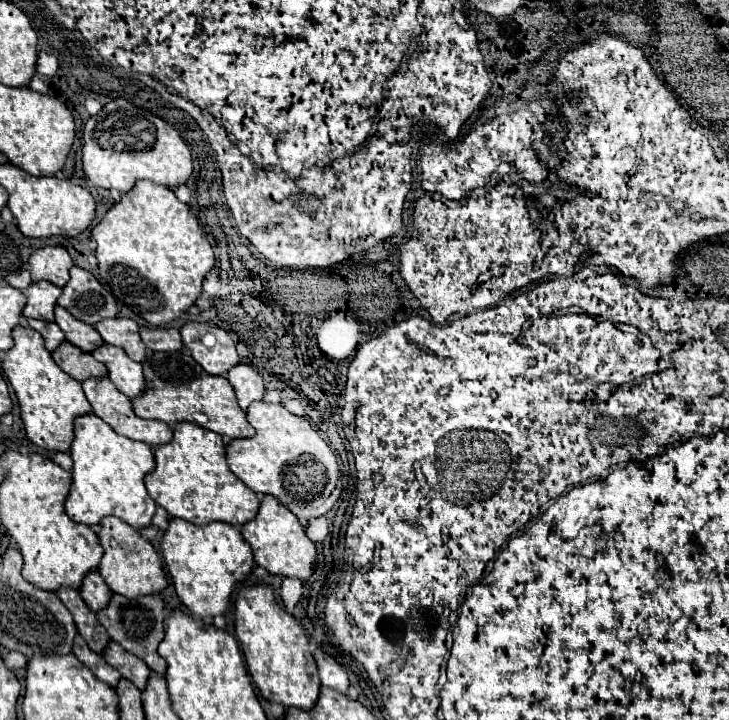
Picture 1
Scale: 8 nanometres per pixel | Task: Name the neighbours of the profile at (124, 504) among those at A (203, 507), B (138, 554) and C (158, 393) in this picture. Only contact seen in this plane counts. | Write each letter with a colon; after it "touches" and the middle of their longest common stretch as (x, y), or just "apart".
A: touches (147, 475)
B: touches (120, 520)
C: apart

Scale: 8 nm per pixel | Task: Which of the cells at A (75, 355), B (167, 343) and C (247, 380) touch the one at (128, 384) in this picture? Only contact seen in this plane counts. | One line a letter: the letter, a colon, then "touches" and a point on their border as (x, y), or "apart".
A: touches (100, 362)
B: apart
C: apart

